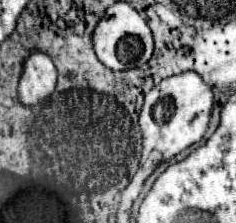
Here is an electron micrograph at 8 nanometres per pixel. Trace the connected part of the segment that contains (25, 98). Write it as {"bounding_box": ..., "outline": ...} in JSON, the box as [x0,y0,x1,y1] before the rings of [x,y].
{"bounding_box":[18,53,56,107],"outline":[[[32,53],[24,63],[18,85],[18,99],[26,107],[34,107],[50,97],[56,89],[56,67],[46,53]]]}

